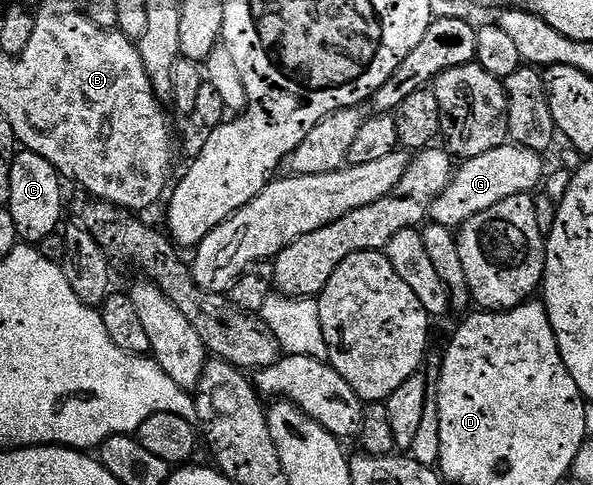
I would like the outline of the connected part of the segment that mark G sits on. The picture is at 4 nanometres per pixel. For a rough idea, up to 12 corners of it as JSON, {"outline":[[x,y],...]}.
{"outline":[[506,144],[466,158],[429,218],[459,228],[542,185],[540,153]]}

